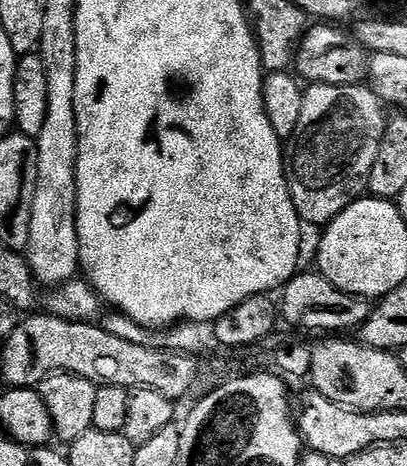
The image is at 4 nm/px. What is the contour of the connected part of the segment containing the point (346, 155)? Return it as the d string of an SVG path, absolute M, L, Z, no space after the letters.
M365 84L348 87L332 87L331 85L310 85L302 95L300 123L296 127L292 141L294 153L287 152L284 157L286 181L290 185L290 194L298 216L307 226L325 227L347 209L354 201L359 200L367 192L370 172L376 163L376 155L380 151L382 136L386 130L387 114L384 106Z

